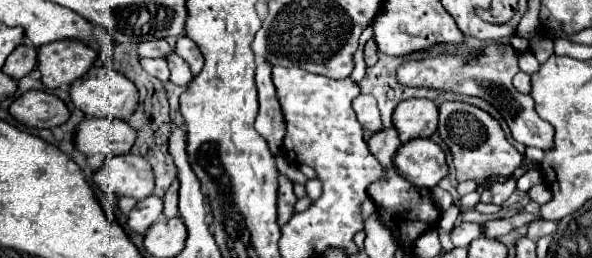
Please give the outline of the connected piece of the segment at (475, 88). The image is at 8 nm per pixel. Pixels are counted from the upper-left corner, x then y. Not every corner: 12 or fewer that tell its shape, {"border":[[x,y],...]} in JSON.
{"border":[[510,45],[410,61],[398,81],[490,101],[512,137],[552,149],[554,129],[514,89]]}

